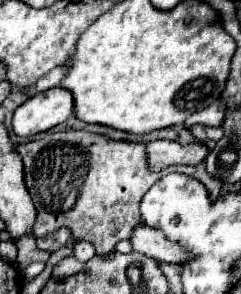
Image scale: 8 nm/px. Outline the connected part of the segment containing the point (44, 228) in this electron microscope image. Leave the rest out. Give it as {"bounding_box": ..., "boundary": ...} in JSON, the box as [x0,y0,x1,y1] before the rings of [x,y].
{"bounding_box":[16,130,222,254],"boundary":[[[84,130],[48,132],[44,138],[20,144],[16,150],[24,160],[26,188],[38,210],[34,236],[44,238],[66,226],[72,230],[76,242],[90,242],[96,248],[96,254],[110,254],[116,242],[130,238],[130,230],[142,222],[138,202],[158,178],[170,172],[190,174],[206,184],[212,198],[220,194],[222,186],[218,178],[206,172],[204,162],[196,166],[168,166],[162,172],[152,172],[148,168],[144,142],[112,140],[104,134]]]}

